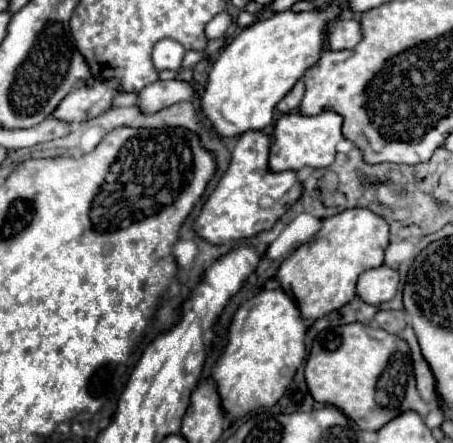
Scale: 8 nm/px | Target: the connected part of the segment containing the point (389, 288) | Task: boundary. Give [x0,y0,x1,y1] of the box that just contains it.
[357,266,399,304]

